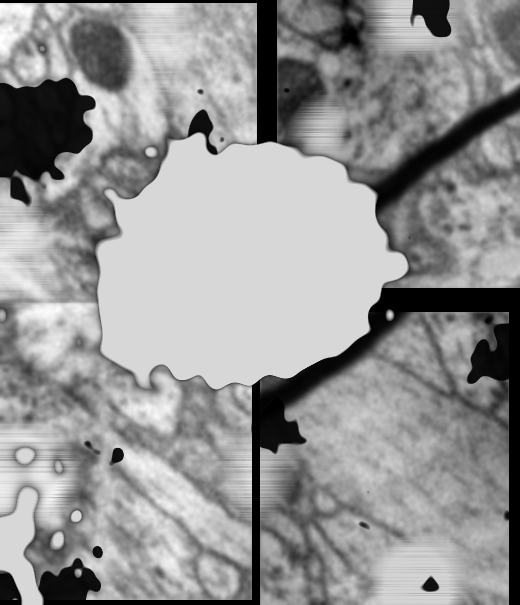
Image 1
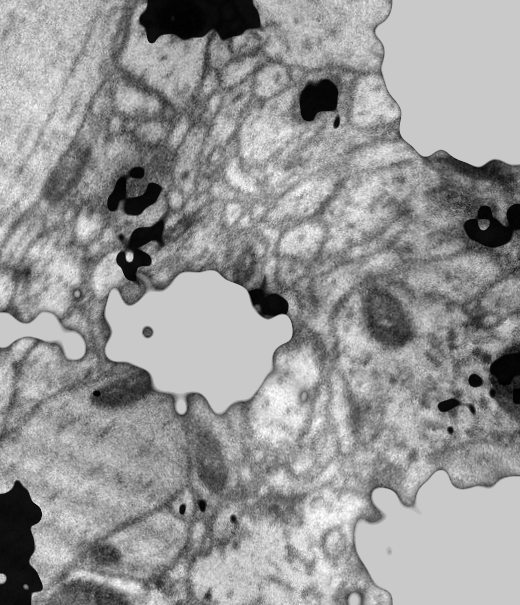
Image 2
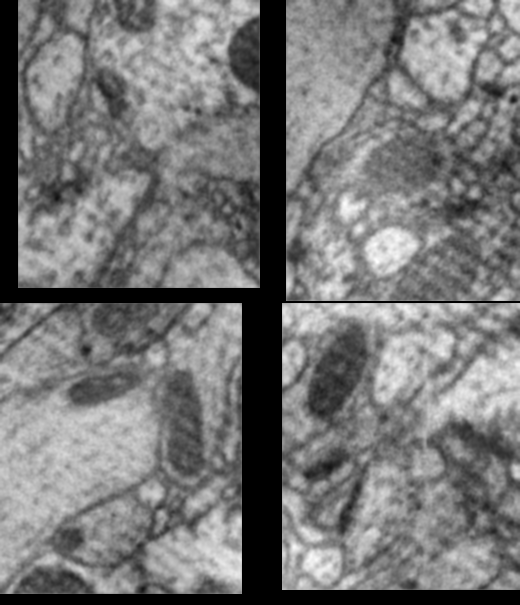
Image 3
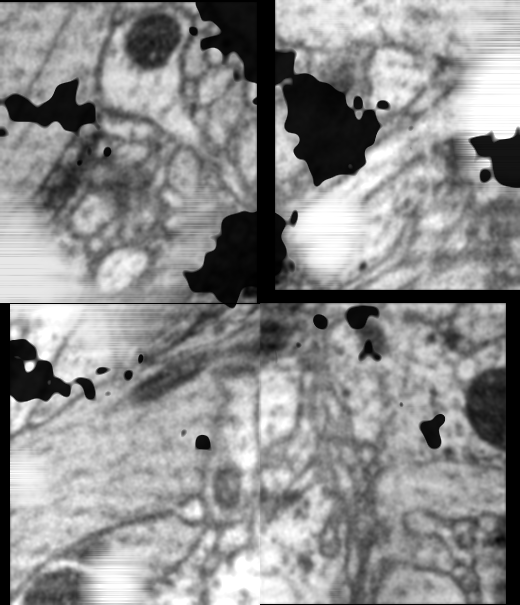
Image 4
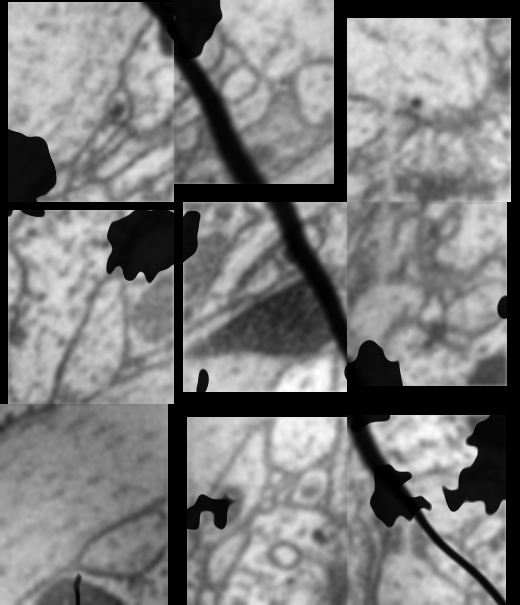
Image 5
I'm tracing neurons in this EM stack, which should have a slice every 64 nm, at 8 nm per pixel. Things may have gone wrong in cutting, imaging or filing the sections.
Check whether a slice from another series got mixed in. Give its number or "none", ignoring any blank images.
none

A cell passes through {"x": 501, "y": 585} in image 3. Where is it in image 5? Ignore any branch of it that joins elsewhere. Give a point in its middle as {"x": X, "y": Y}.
{"x": 487, "y": 306}

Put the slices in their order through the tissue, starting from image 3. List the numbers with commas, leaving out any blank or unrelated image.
3, 2, 4, 1, 5

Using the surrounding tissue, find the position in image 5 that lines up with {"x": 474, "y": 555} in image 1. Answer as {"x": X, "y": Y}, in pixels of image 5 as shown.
{"x": 31, "y": 548}

